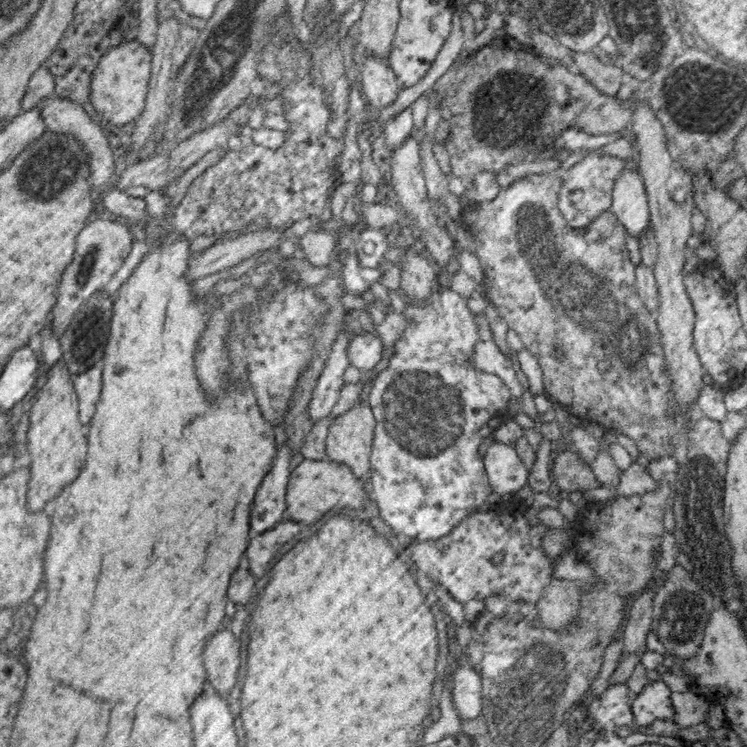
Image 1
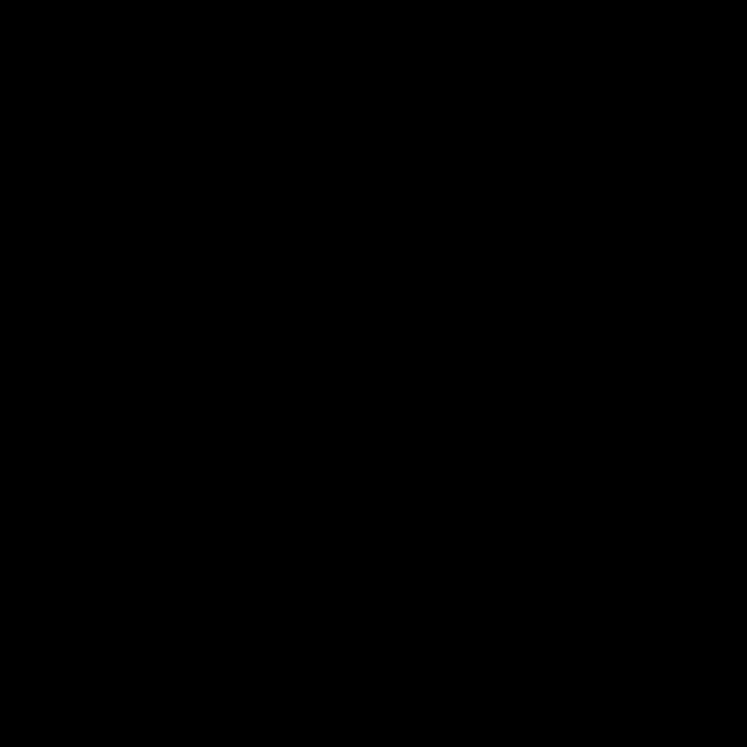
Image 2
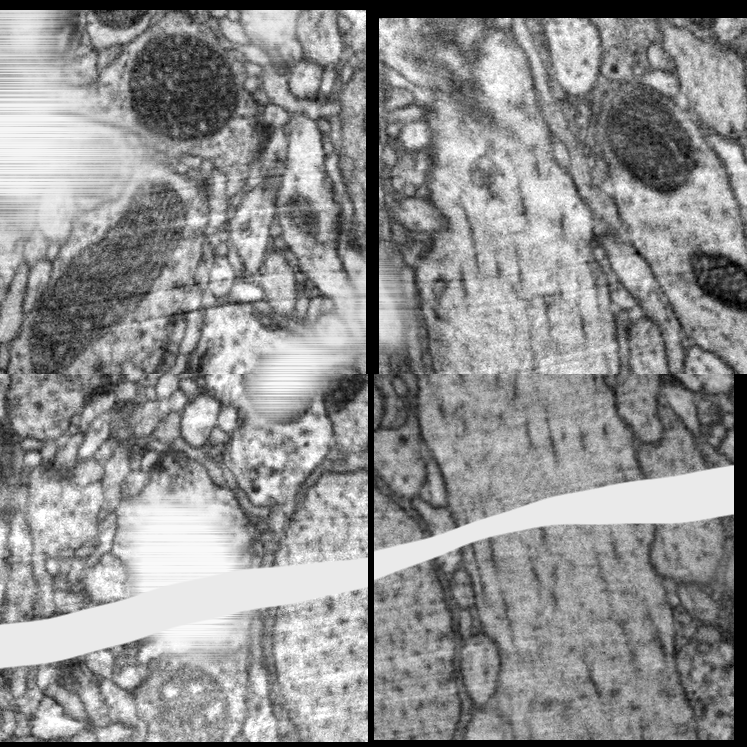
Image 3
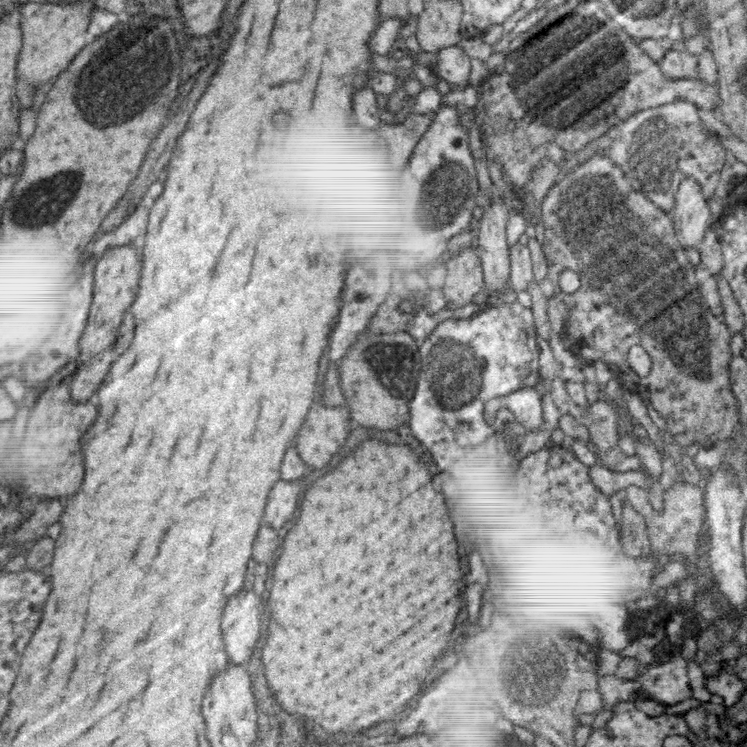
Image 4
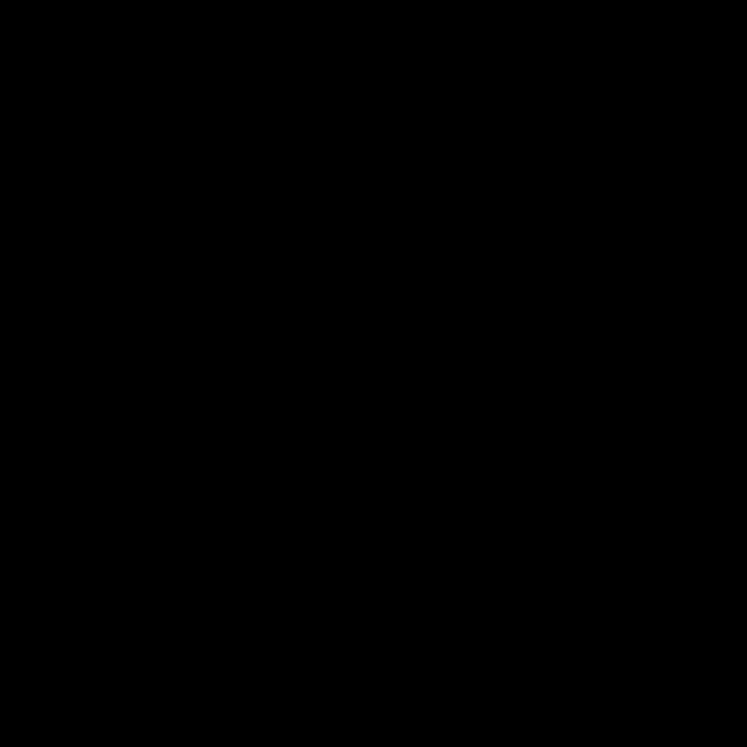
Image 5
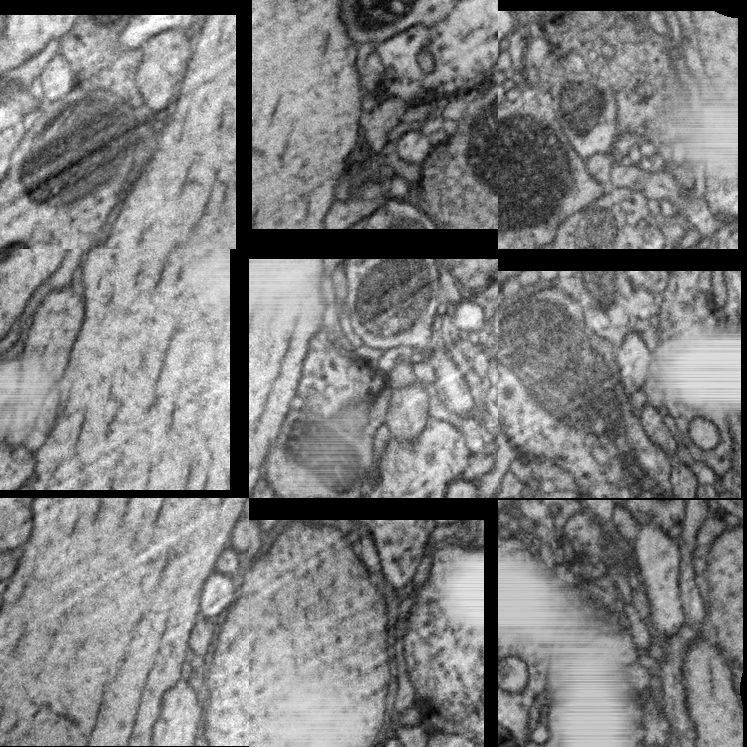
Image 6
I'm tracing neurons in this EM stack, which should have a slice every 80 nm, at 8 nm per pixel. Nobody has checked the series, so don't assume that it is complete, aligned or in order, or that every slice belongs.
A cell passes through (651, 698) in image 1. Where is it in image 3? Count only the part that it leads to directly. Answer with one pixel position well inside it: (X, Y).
(49, 722)

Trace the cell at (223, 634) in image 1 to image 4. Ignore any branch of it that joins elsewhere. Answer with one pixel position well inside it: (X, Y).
(243, 617)

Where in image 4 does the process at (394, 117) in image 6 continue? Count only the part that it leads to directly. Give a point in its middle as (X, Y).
(440, 26)

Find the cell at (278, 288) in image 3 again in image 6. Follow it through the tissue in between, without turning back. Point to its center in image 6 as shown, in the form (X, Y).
(407, 416)

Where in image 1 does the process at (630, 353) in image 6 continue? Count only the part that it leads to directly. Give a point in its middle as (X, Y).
(630, 205)

